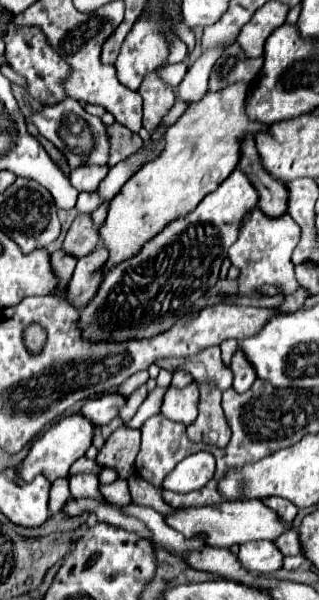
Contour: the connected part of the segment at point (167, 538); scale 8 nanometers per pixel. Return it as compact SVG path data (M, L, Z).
M129 503L129 505L117 507L117 509L123 515L141 519L145 523L145 527L149 527L149 531L153 535L153 543L161 549L169 549L171 553L181 555L181 551L201 551L201 547L205 547L205 535L195 535L193 539L185 539L185 535L181 535L173 527L169 527L165 523L165 517L151 507L141 507L141 505Z

